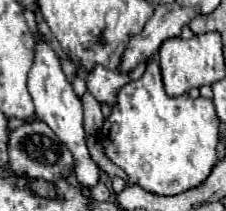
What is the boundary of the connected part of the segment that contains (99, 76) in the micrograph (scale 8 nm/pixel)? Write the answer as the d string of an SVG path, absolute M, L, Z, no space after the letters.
M140 63L132 72L128 74L120 74L120 72L112 72L106 70L102 66L94 66L88 76L86 76L86 86L88 92L98 100L98 102L108 102L108 104L116 104L116 94L118 90L133 80L137 80L144 74L146 63Z

